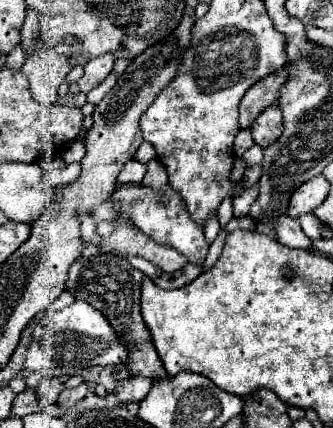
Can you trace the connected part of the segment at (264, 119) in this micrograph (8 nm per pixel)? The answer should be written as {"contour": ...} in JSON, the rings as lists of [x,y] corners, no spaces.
{"contour":[[[270,106],[266,108],[252,124],[252,138],[258,146],[270,146],[272,142],[276,142],[276,138],[280,136],[280,122],[282,122],[282,114],[278,106]]]}

